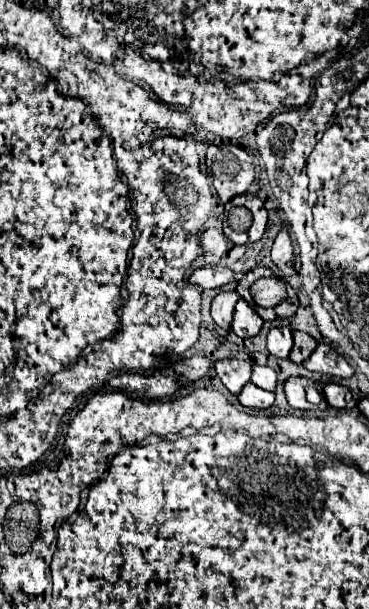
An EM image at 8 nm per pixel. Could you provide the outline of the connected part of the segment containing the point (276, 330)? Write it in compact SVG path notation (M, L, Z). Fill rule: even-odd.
M271 327L267 333L267 349L271 355L279 359L287 359L293 347L293 335L289 327Z

